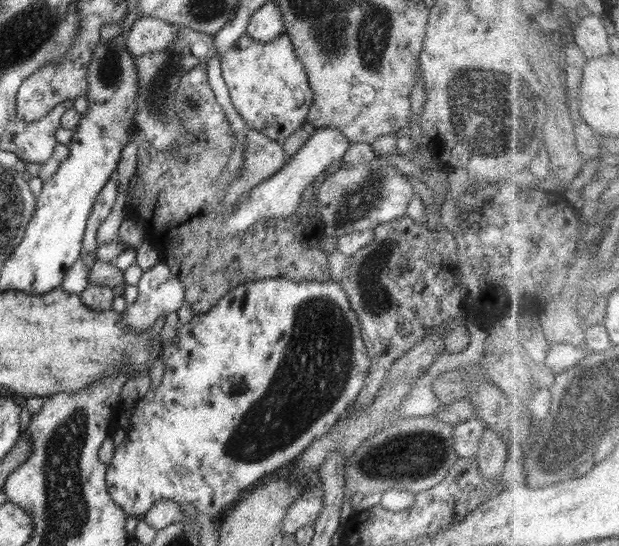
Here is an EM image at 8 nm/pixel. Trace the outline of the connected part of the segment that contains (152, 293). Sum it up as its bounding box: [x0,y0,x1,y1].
[123,262,185,330]

